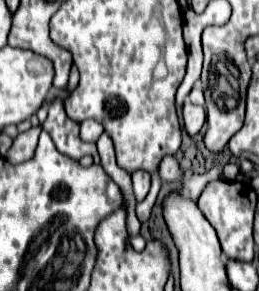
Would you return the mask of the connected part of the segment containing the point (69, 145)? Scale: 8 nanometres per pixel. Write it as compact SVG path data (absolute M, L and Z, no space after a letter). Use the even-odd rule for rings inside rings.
M55 99L49 105L49 115L43 123L43 129L51 135L55 147L61 153L69 157L83 157L83 155L91 155L93 163L99 165L99 155L97 155L97 145L95 143L83 143L79 139L79 125L75 121L71 121L65 115L63 109L63 101Z

